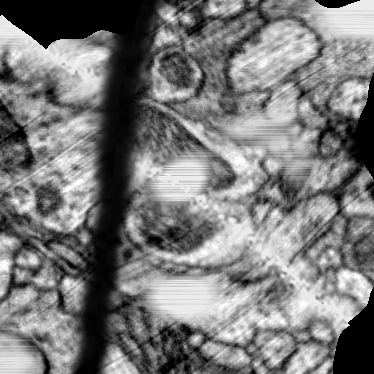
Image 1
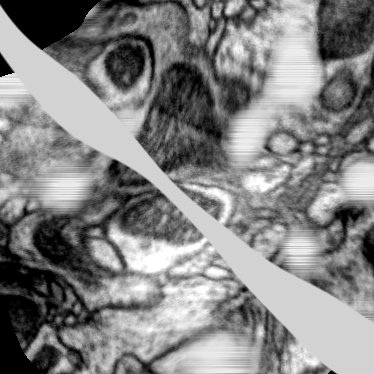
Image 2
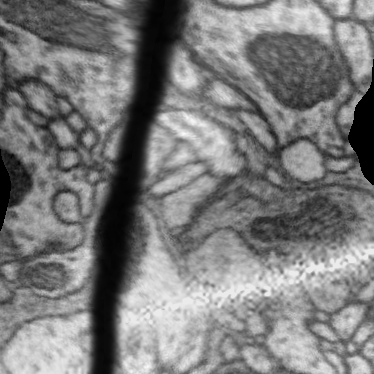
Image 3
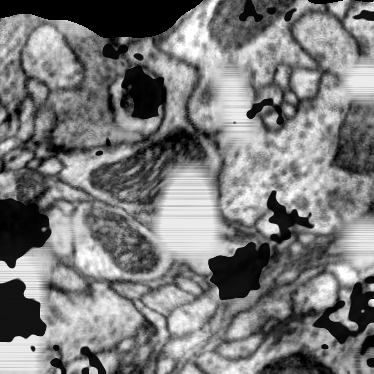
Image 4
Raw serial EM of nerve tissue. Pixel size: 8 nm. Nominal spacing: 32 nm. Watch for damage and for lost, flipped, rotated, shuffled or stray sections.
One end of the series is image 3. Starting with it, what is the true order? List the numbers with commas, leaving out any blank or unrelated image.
3, 1, 4, 2

